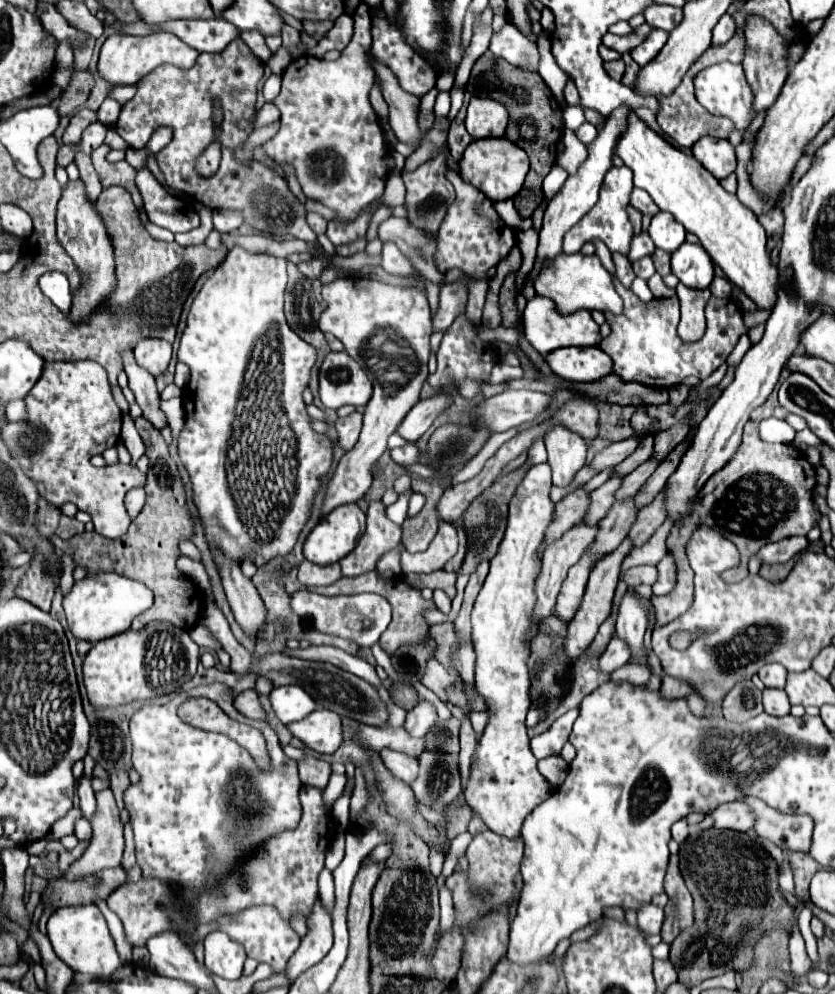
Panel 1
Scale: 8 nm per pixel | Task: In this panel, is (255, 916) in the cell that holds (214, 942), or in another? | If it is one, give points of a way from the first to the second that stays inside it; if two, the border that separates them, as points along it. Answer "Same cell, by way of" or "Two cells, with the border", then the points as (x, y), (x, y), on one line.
Two cells, with the border (203, 941), (209, 933), (222, 931), (229, 935), (234, 942), (240, 943), (249, 957)

